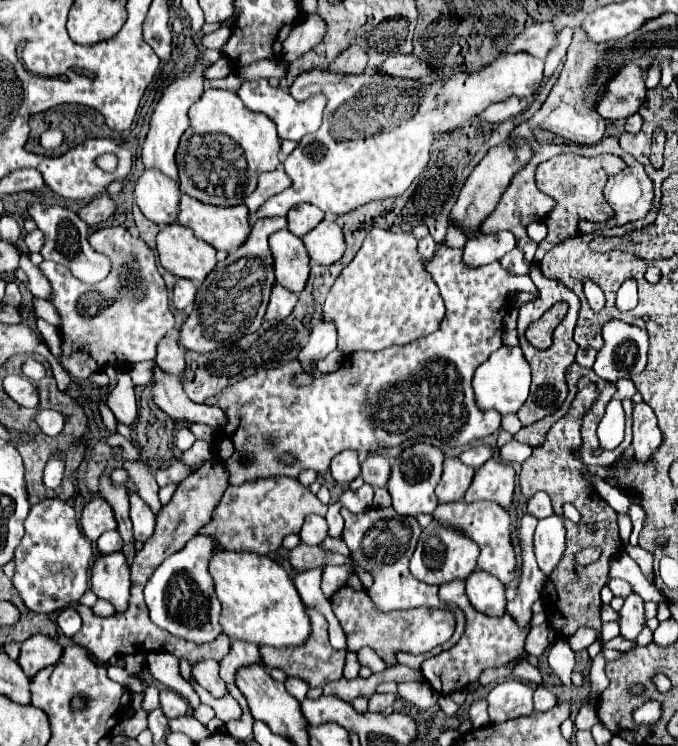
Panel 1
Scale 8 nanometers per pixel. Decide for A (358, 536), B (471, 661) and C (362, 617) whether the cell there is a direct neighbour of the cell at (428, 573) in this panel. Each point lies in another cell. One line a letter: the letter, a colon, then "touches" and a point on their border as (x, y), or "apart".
A: touches (411, 571)
B: touches (452, 580)
C: apart

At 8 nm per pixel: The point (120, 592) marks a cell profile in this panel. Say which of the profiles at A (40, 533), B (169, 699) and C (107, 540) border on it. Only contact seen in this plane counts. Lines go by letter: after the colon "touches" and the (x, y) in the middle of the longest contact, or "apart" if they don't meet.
A: touches (89, 575)
B: apart
C: touches (111, 553)

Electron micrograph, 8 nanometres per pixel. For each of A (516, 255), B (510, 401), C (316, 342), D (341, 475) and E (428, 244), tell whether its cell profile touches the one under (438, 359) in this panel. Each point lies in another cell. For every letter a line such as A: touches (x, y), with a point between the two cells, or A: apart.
A: touches (511, 271)
B: touches (473, 389)
C: touches (303, 365)
D: touches (340, 452)
E: touches (433, 254)

